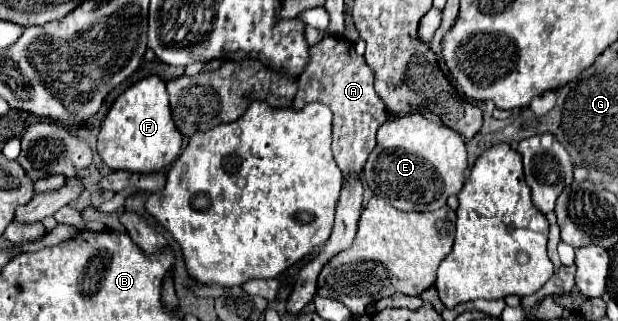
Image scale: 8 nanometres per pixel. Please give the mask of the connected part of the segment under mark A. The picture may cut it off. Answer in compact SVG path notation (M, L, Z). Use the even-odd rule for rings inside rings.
M324 35L322 41L310 47L310 57L304 71L298 77L298 93L294 97L294 109L302 109L306 103L320 101L330 107L332 119L332 151L336 165L344 175L362 173L366 157L376 145L376 131L386 121L386 105L374 91L374 73L366 65L364 57L356 55L354 45L336 35Z

